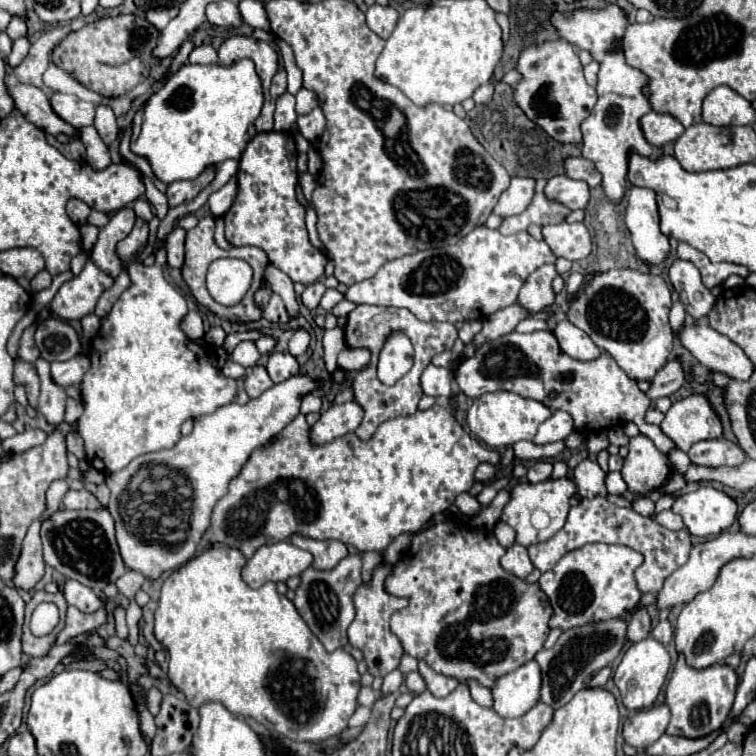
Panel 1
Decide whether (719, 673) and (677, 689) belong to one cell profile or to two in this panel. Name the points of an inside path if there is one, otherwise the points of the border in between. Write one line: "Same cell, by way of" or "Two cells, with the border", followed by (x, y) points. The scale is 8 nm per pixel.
Same cell, by way of (698, 683)

